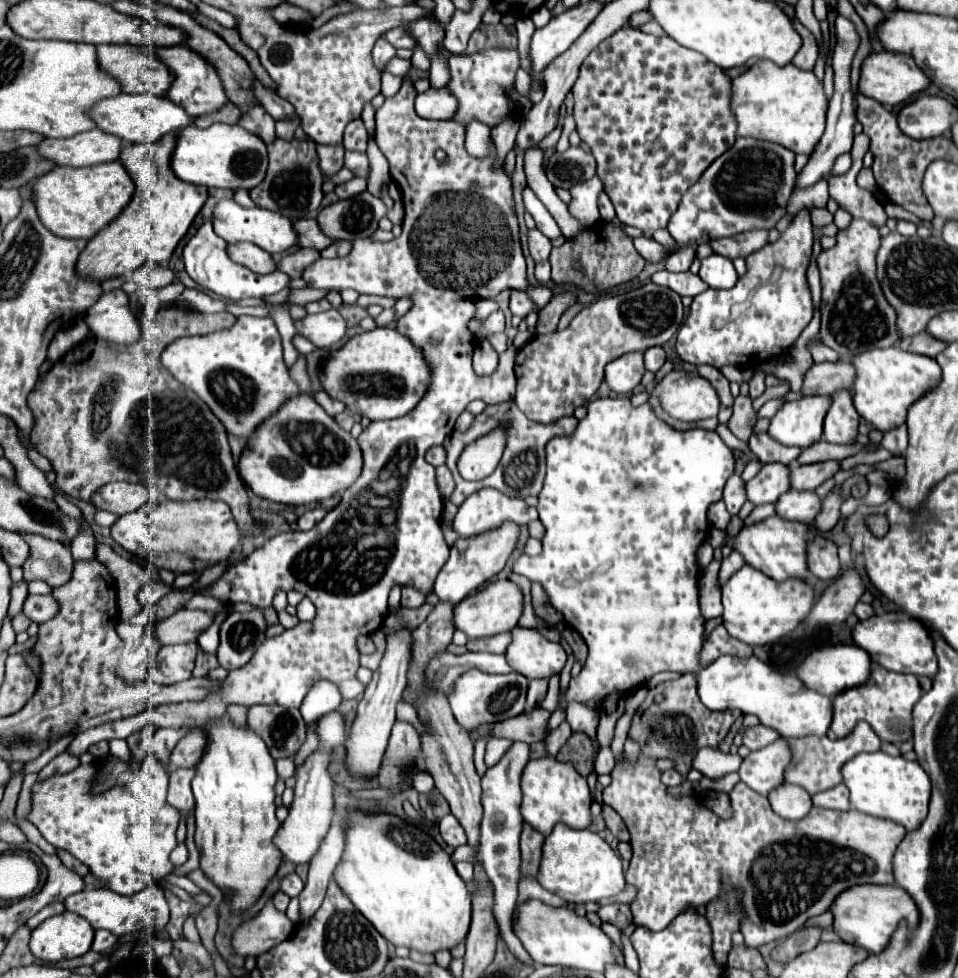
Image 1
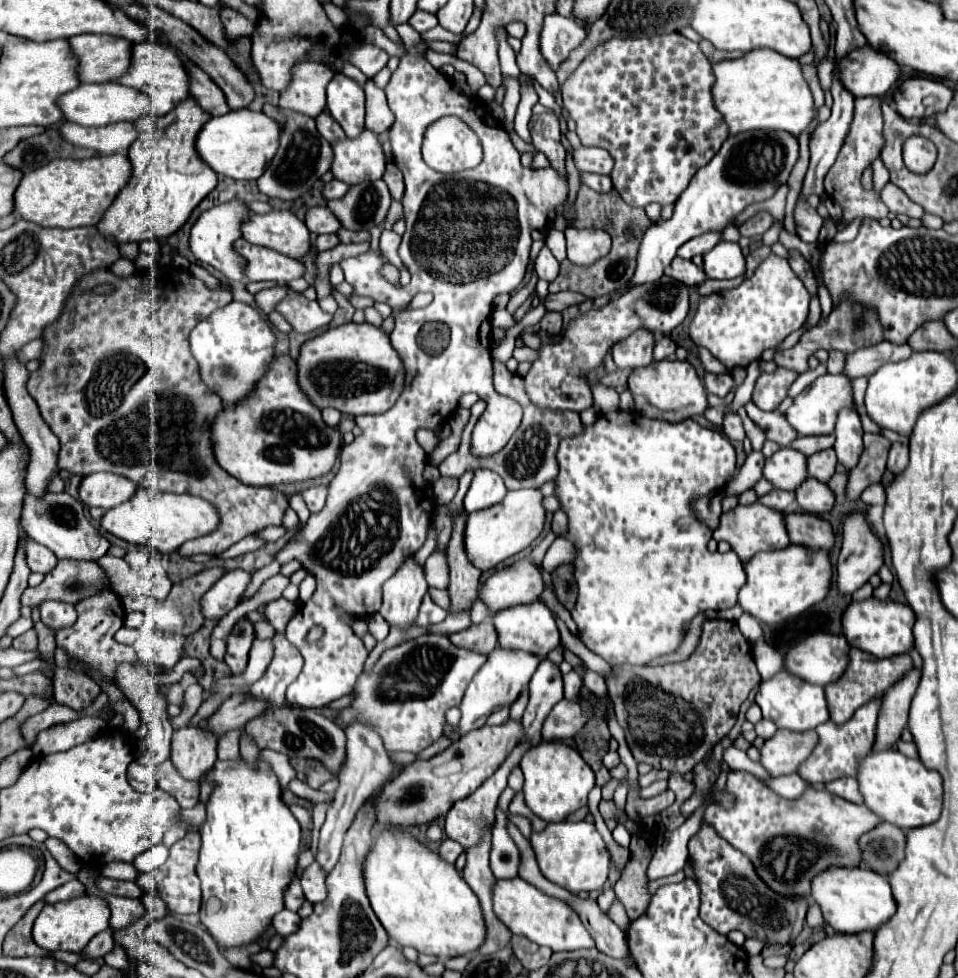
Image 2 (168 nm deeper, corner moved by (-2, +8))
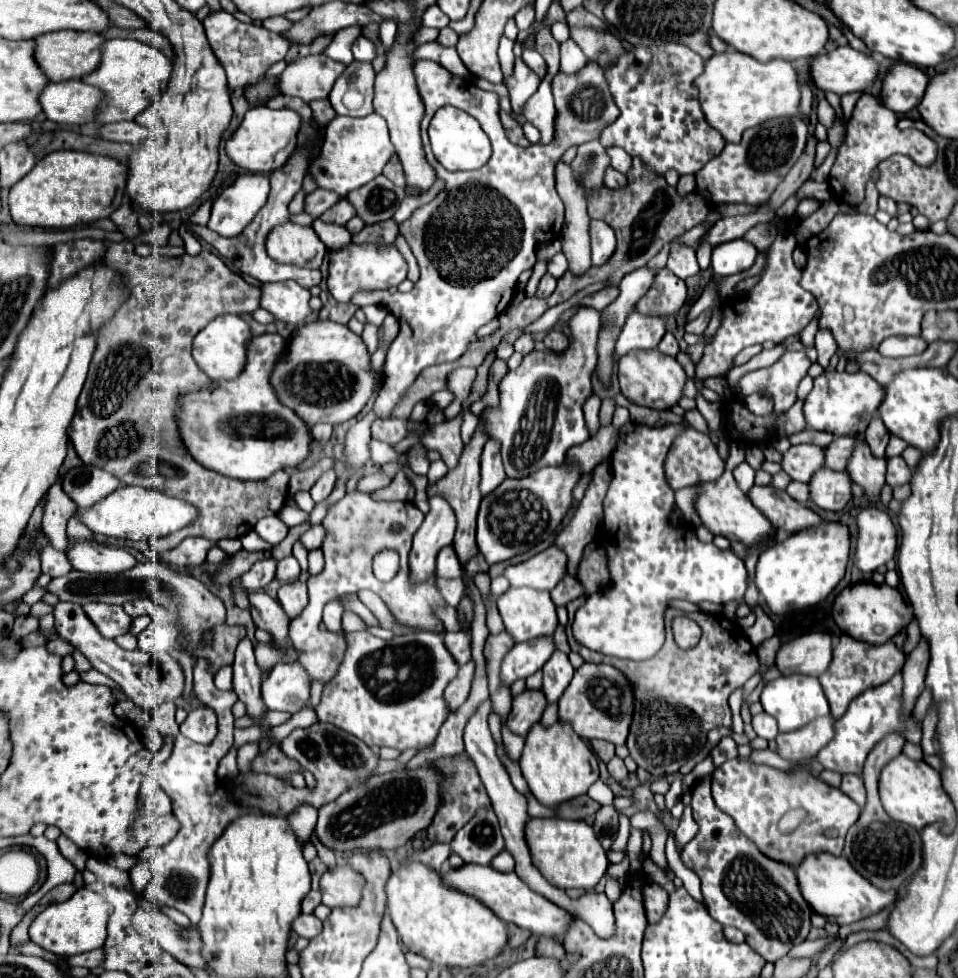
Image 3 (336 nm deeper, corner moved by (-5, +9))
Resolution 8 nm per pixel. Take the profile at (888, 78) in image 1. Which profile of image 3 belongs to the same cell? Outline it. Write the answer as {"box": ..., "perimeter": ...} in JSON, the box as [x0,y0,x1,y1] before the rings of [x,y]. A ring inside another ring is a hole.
{"box":[810,46,878,96],"perimeter":[[[850,46],[822,52],[810,62],[810,78],[816,88],[838,96],[866,90],[878,76],[878,64]]]}

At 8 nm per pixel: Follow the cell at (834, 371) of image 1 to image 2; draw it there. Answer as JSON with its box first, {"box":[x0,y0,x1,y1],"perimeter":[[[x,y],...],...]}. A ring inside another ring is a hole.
{"box":[843,341,911,379],"perimeter":[[[881,341],[877,345],[853,351],[845,355],[845,367],[843,375],[849,379],[857,377],[869,377],[873,371],[877,371],[881,365],[897,359],[907,359],[911,355],[911,347],[905,343],[903,347],[895,347],[889,341]]]}

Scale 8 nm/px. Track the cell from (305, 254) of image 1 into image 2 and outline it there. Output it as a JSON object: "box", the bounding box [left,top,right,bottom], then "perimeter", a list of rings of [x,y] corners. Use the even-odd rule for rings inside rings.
{"box":[315,233,339,251],"perimeter":[[[331,233],[331,235],[319,235],[319,237],[315,239],[315,249],[317,249],[317,251],[325,251],[325,249],[335,247],[337,243],[339,243],[339,239],[337,239],[335,233]]]}

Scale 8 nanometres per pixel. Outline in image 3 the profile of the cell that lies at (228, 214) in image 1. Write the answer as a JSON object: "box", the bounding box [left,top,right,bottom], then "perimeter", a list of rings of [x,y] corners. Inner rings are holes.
{"box":[268,222,326,268],"perimeter":[[[288,222],[268,234],[268,256],[282,264],[300,268],[320,268],[326,256],[326,246],[312,228]]]}

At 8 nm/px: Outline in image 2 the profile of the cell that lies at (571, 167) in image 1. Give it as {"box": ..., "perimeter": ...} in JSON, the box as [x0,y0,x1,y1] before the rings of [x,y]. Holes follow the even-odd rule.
{"box":[573,147,613,173],"perimeter":[[[579,147],[573,151],[573,161],[581,173],[609,173],[613,167],[611,155],[601,147]]]}

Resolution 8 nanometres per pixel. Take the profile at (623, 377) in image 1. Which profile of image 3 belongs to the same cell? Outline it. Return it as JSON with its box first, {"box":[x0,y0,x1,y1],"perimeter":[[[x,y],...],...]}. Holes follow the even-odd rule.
{"box":[616,310,666,356],"perimeter":[[[638,310],[630,312],[622,334],[616,342],[616,354],[624,356],[628,350],[652,350],[658,346],[666,332],[666,324],[660,316],[646,316]]]}

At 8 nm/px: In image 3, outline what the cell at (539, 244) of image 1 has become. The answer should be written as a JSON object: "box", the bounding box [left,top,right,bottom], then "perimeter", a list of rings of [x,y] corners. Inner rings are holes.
{"box":[536,274,556,298],"perimeter":[[[548,274],[540,280],[540,284],[538,284],[538,290],[536,290],[536,296],[538,298],[548,298],[552,292],[554,292],[554,288],[556,288],[556,278],[548,278]]]}

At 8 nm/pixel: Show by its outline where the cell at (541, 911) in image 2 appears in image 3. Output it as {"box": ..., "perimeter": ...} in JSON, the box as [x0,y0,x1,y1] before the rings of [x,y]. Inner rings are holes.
{"box":[442,864,572,936],"perimeter":[[[462,864],[460,868],[450,868],[448,872],[442,874],[442,880],[448,888],[458,890],[462,894],[468,894],[472,898],[476,898],[478,902],[482,902],[484,906],[488,906],[500,920],[504,922],[514,922],[520,928],[530,930],[532,934],[544,934],[544,936],[556,936],[562,934],[566,926],[570,926],[572,918],[570,914],[552,904],[550,900],[546,900],[544,896],[536,894],[534,890],[530,890],[524,882],[520,882],[520,878],[516,876],[516,872],[498,872],[492,866],[482,866],[482,864]]]}

